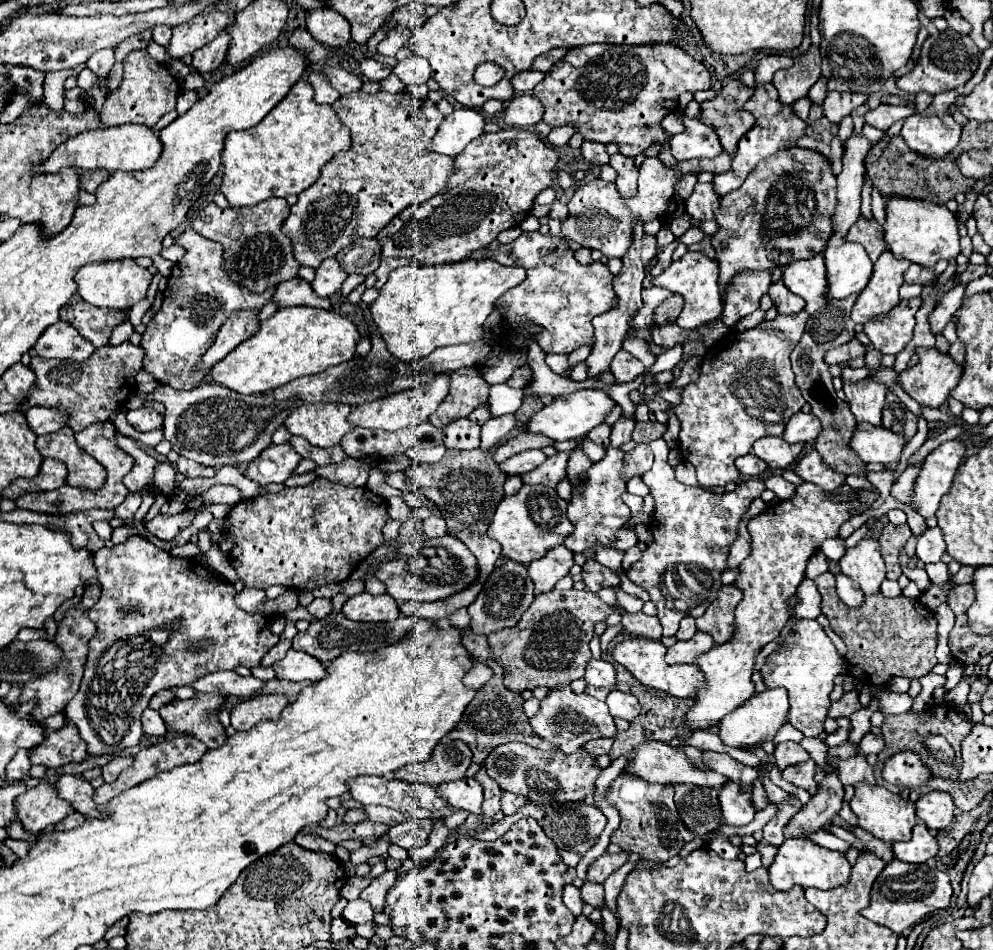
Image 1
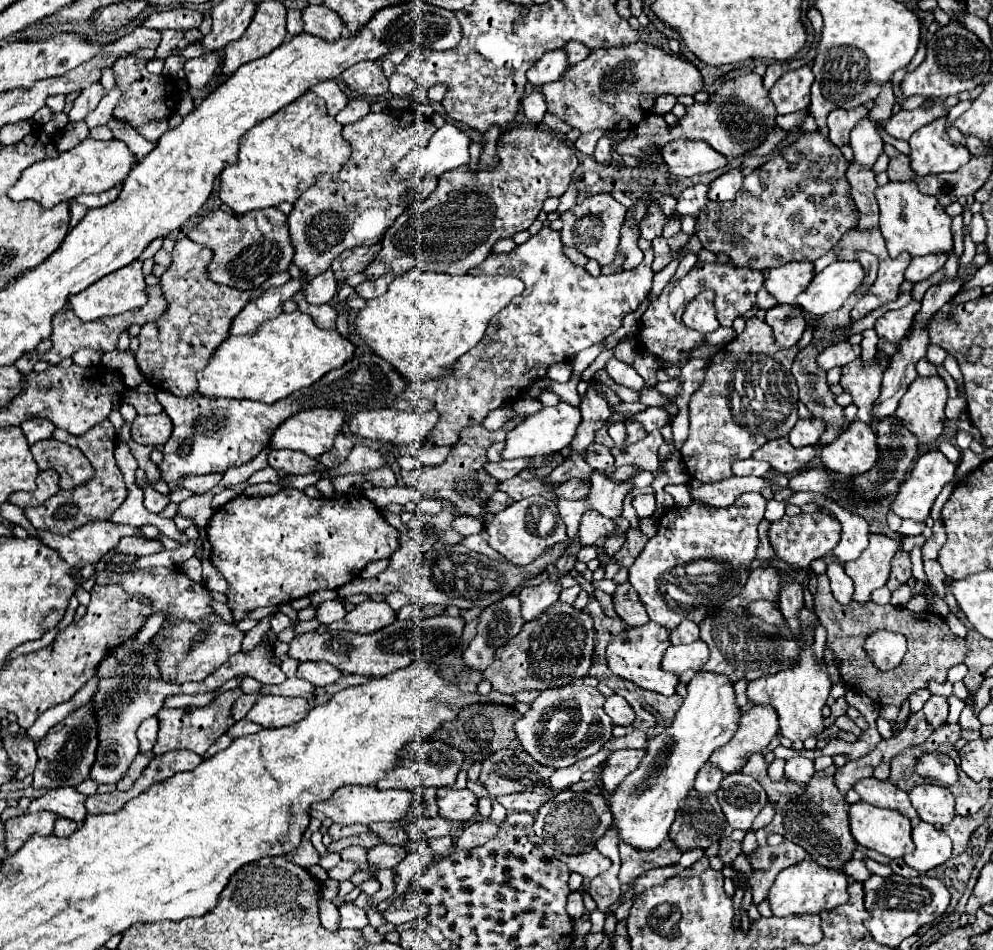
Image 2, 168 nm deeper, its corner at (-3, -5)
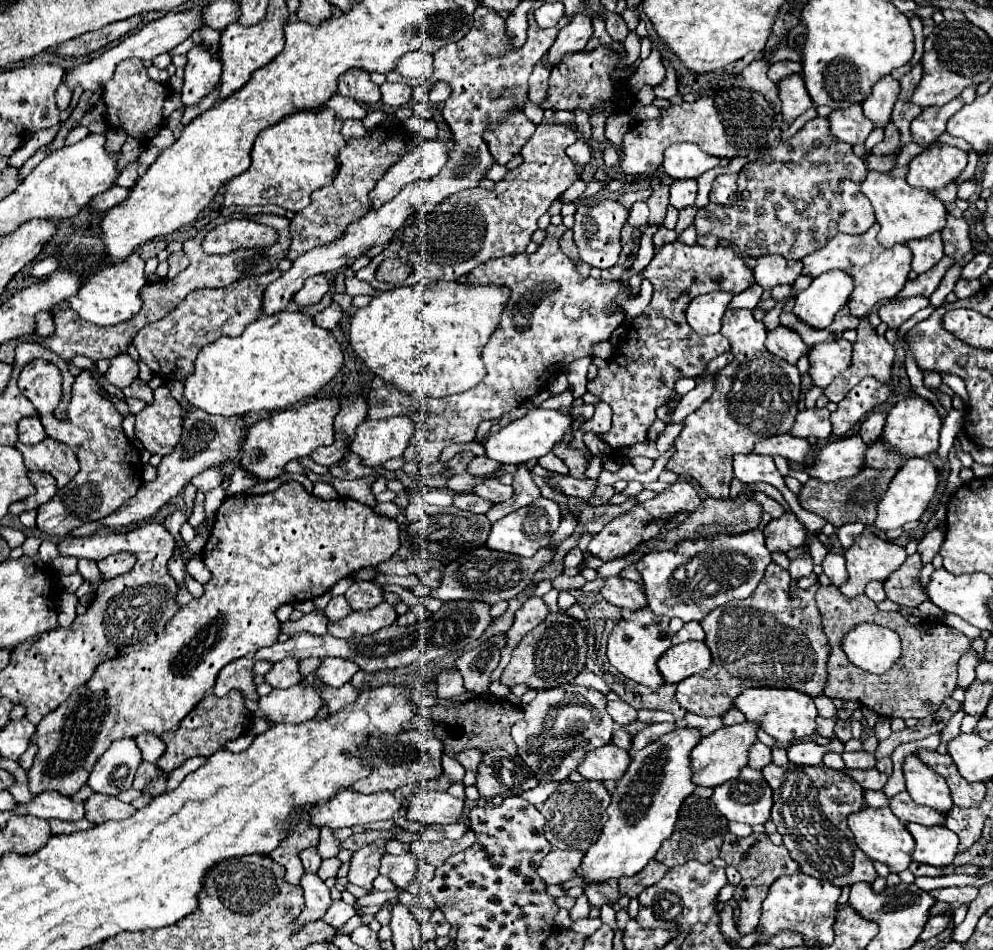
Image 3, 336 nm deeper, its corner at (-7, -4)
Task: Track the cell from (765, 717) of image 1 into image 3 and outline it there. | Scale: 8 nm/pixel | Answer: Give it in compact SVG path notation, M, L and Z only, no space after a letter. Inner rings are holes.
M741 722L741 724L733 724L733 726L723 726L721 730L715 730L713 734L705 736L701 740L701 744L697 744L695 752L691 752L693 756L693 768L695 768L695 782L699 786L719 786L727 780L733 780L735 776L741 774L741 770L749 764L749 750L751 746L759 740L757 732L761 730L761 726L757 722Z

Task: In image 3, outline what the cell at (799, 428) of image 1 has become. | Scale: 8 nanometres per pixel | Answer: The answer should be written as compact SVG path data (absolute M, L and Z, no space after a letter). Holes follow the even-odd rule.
M827 408L803 410L795 418L791 434L797 438L829 438L831 436L831 412Z

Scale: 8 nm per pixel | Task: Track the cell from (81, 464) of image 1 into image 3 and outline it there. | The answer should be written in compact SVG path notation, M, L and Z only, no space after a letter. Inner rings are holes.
M45 438L35 446L15 444L15 448L21 450L29 470L49 472L57 480L59 488L69 484L79 472L79 460L75 452L67 444L55 442L53 438Z

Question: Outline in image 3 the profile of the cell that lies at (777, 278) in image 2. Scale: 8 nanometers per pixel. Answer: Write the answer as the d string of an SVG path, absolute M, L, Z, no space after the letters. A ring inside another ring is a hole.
M763 256L757 258L755 266L755 282L763 290L773 290L781 284L793 284L801 274L803 264L797 260L785 260L783 256Z

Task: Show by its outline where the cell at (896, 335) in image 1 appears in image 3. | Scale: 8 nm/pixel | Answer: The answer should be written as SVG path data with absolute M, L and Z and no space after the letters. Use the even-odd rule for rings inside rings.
M913 296L909 300L901 300L899 304L885 304L879 308L879 318L885 322L889 328L899 328L903 322L907 322L913 314L929 306L929 298L923 296Z

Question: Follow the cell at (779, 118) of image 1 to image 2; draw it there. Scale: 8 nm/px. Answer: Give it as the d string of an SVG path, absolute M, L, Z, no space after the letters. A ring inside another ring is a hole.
M731 169L727 173L723 173L721 177L717 177L707 191L707 197L711 201L727 201L727 199L735 199L735 193L739 191L743 181L741 169Z

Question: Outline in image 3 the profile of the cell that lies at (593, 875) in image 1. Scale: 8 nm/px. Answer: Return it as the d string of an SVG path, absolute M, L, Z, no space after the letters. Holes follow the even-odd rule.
M553 848L539 866L539 876L547 884L563 884L567 880L579 878L579 864L583 862L583 852L579 850L559 850Z

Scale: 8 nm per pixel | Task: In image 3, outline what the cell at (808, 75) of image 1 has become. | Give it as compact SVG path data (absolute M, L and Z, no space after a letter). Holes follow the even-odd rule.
M801 74L785 76L783 80L777 82L777 90L779 90L779 100L783 104L781 112L785 124L793 124L797 116L801 116L813 106L813 100L807 96L807 88Z

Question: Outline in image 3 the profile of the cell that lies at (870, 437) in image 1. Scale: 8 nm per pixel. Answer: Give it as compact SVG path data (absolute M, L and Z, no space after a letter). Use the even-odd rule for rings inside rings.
M859 434L843 436L835 442L829 442L819 452L809 474L823 482L835 482L839 478L855 476L865 466L867 448L869 446L863 442L863 438Z

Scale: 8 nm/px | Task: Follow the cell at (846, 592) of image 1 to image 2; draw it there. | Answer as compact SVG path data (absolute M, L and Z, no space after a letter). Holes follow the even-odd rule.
M837 561L827 565L827 577L831 581L831 591L833 591L835 599L839 603L847 605L851 601L851 595L853 595L853 581L847 577L843 565Z

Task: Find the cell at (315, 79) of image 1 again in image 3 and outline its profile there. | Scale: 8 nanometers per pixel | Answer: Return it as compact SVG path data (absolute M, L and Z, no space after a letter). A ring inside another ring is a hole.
M333 94L329 100L327 100L327 106L331 108L331 110L335 110L335 116L339 118L339 120L347 120L347 118L365 118L365 114L367 114L367 110L361 106L361 104L357 104L355 100L351 100L351 98L345 98L345 96L341 96L341 94Z

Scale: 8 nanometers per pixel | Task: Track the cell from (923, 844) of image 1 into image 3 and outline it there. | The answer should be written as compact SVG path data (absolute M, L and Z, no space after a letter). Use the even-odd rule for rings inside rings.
M907 824L907 830L917 842L913 852L915 862L937 868L943 868L953 862L959 838L951 830L943 826L923 826L923 824Z

